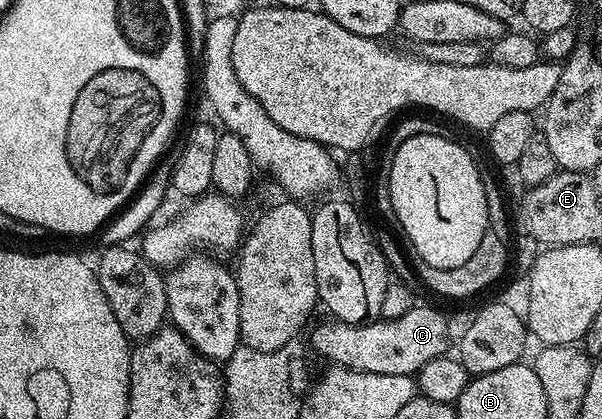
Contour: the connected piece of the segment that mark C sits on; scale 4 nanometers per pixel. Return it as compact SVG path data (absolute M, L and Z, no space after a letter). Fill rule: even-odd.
M417 303L401 319L368 321L365 325L350 325L344 321L326 319L315 330L312 328L311 345L315 353L332 366L356 369L362 373L377 375L418 375L421 367L431 359L437 359L448 352L447 340L451 329L447 317L431 305Z

